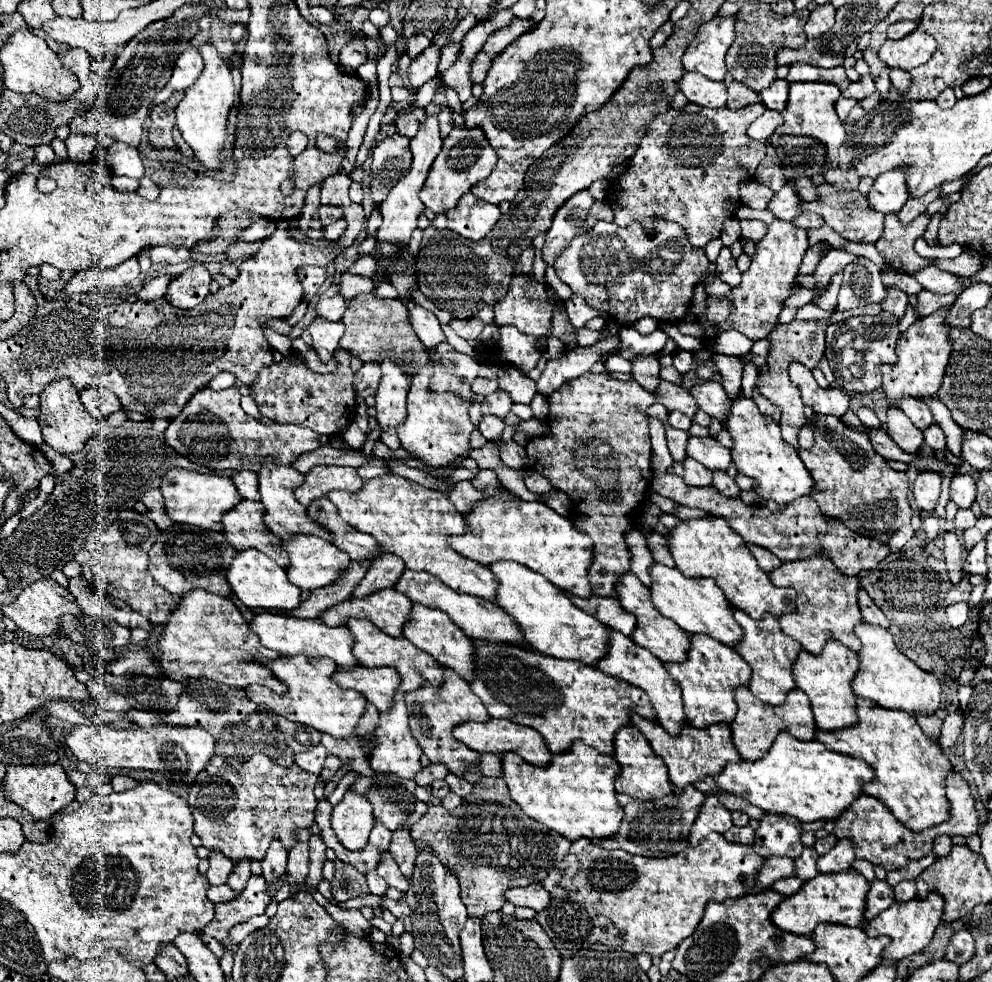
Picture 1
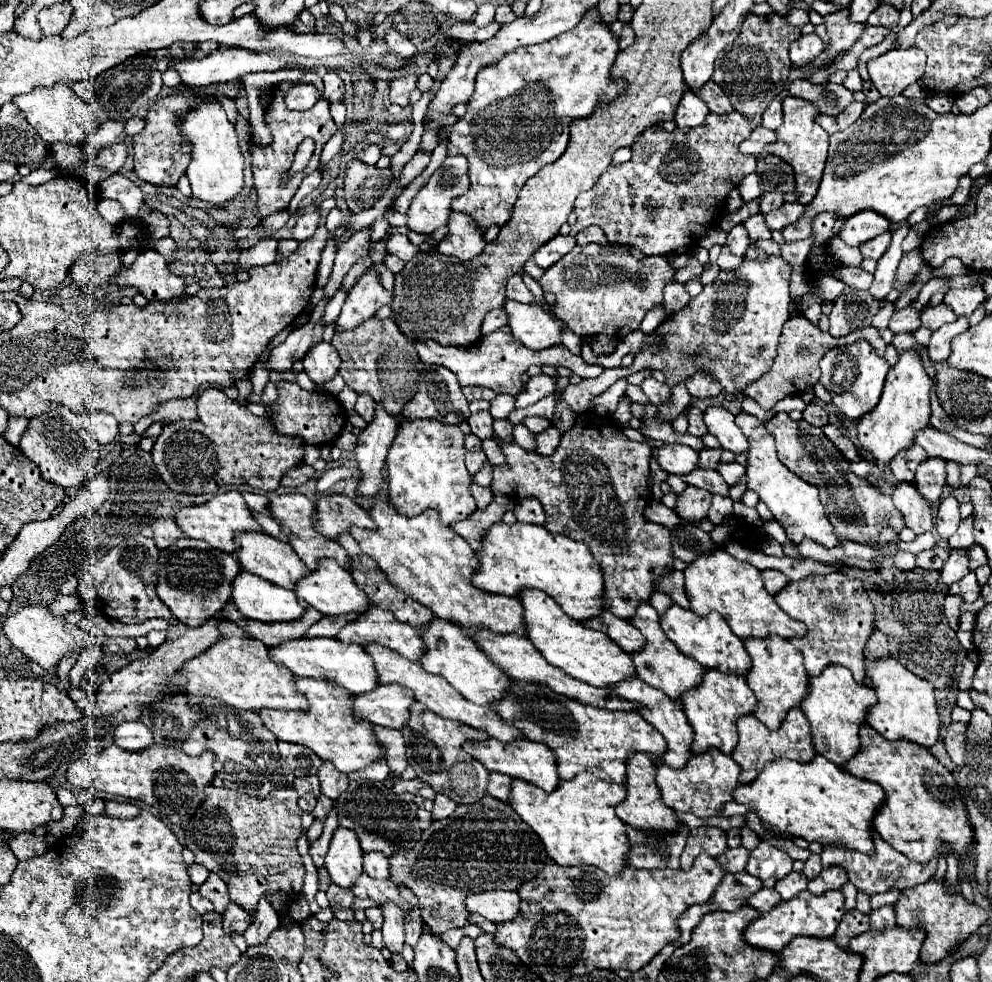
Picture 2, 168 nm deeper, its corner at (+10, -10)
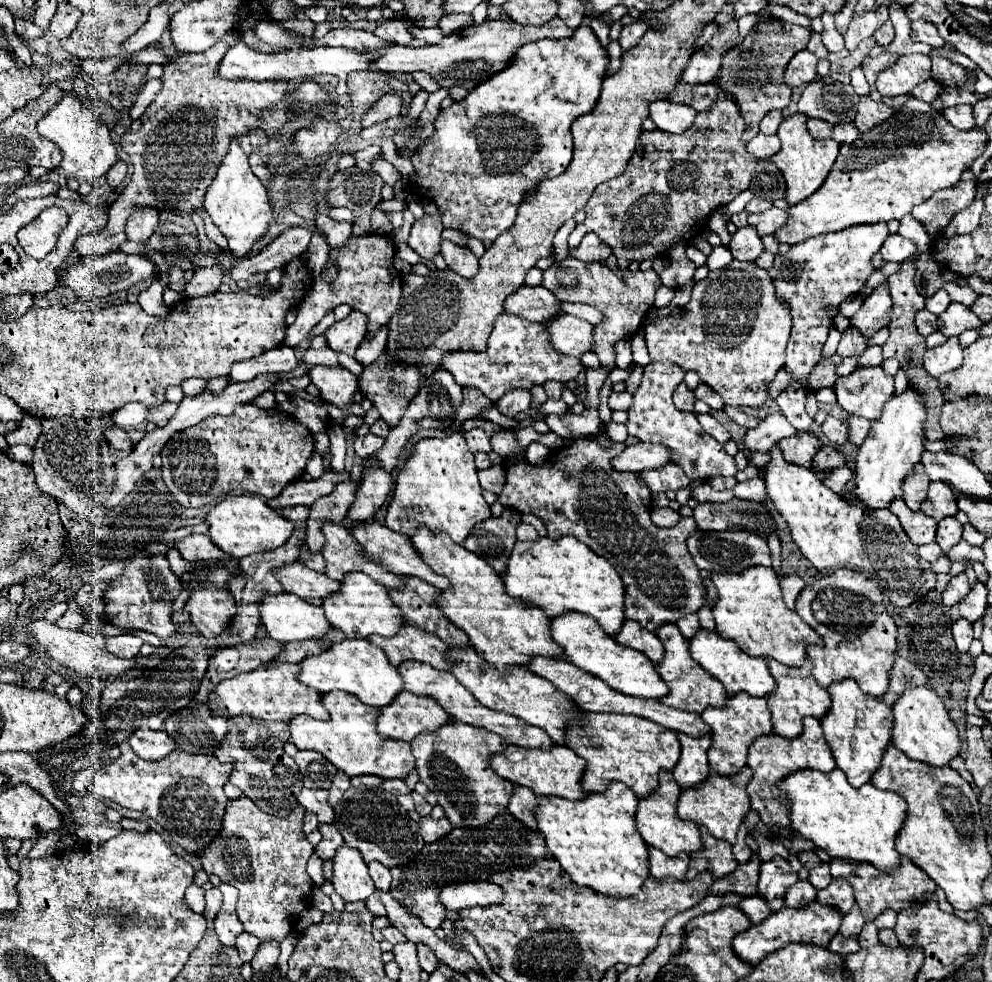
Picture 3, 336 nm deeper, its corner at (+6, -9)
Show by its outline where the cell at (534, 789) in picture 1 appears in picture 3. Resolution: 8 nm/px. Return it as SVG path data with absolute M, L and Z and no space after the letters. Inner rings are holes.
M614 781L608 791L592 793L584 801L540 797L536 821L548 851L570 875L570 879L598 895L624 899L642 893L648 869L648 847L636 831L638 797L626 785Z

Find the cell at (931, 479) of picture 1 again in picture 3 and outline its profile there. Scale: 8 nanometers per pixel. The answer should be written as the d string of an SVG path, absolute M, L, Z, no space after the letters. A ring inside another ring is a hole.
M892 501L890 511L900 519L902 529L914 545L932 543L936 537L936 521L922 511L910 511L904 501Z

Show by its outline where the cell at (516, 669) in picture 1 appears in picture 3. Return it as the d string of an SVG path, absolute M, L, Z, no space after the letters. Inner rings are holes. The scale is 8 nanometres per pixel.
M586 713L584 721L574 721L570 725L570 733L568 733L568 747L586 759L586 771L582 777L584 791L604 793L606 785L610 785L610 781L622 781L638 795L638 799L646 799L648 795L652 795L658 789L660 769L672 771L680 757L680 741L674 731L662 729L662 725L654 725L654 721L646 721L642 717L614 715L614 713Z

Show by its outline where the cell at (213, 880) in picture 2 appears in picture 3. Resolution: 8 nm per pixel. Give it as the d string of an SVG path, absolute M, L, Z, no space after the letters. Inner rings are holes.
M222 883L218 889L224 895L224 903L222 903L220 911L218 911L218 917L214 919L214 931L216 931L222 945L234 947L238 933L242 933L242 923L240 923L240 919L236 915L238 889L228 885L228 883Z

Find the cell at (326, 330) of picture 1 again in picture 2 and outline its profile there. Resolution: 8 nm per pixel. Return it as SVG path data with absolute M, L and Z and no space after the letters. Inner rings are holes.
M318 342L306 352L306 358L302 358L302 362L308 378L318 386L322 386L324 382L332 380L334 374L338 374L340 356L330 342Z

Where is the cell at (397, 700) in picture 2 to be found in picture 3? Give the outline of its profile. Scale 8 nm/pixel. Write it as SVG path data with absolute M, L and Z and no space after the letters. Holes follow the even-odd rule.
M402 691L394 703L382 709L378 733L386 739L412 741L416 735L438 731L450 721L450 715L432 697L418 697L410 691Z

